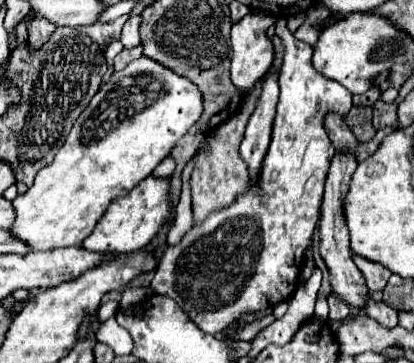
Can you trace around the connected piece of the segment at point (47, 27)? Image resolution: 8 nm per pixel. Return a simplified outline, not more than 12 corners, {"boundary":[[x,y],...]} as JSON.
{"boundary":[[36,16],[32,20],[30,46],[42,48],[42,42],[50,40],[56,26]]}

